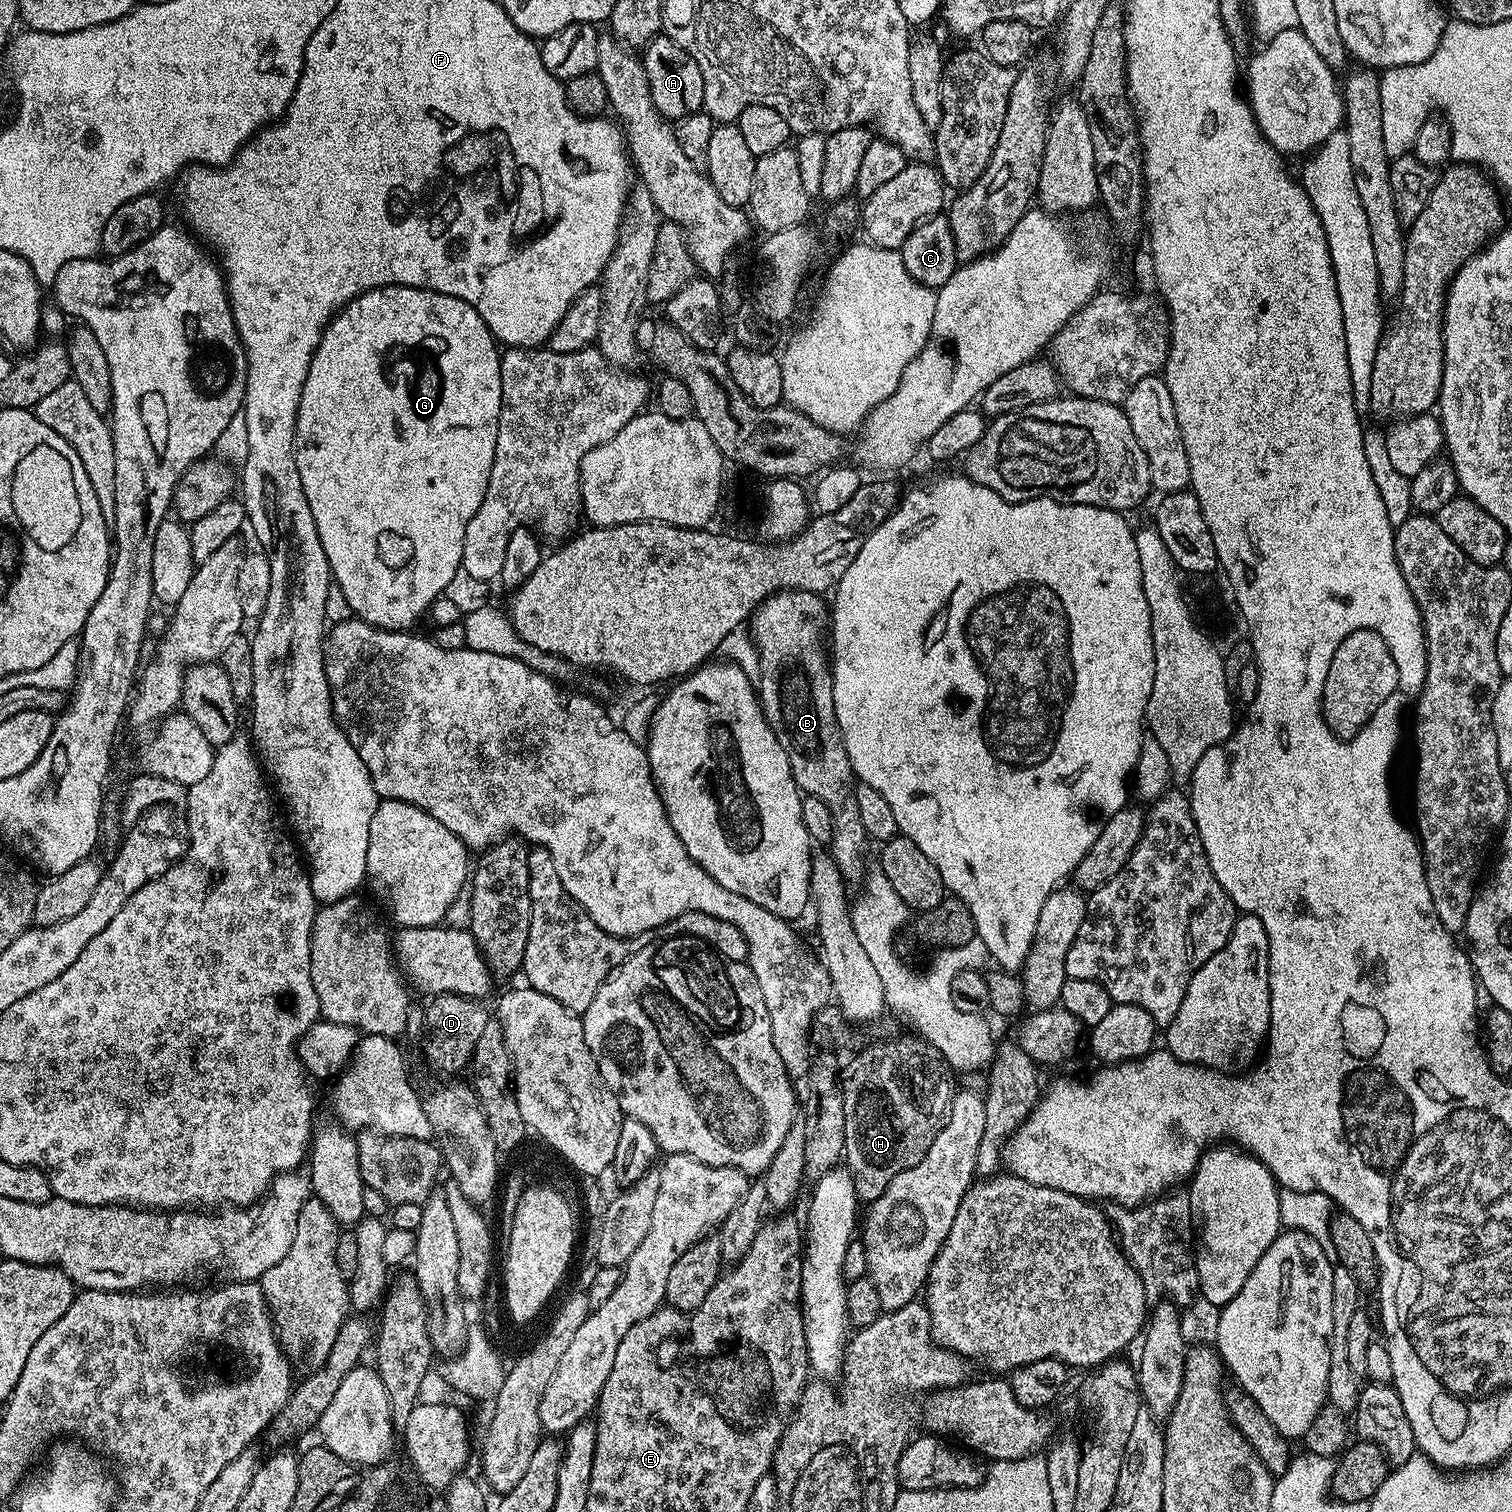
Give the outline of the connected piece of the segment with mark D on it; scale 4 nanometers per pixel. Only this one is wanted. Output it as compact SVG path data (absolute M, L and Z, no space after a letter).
M444 992L433 997L428 1003L428 1008L425 1007L424 1010L425 1031L422 1038L427 1062L434 1069L444 1072L458 1072L462 1069L465 1071L472 1061L475 1046L490 1018L489 1009L487 1012L483 1003L455 992Z

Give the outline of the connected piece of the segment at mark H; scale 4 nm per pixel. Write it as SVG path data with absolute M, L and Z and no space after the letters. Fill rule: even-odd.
M911 1039L872 1044L842 1068L846 1114L842 1164L852 1175L860 1202L876 1200L902 1170L918 1166L948 1119L953 1073L934 1046Z

